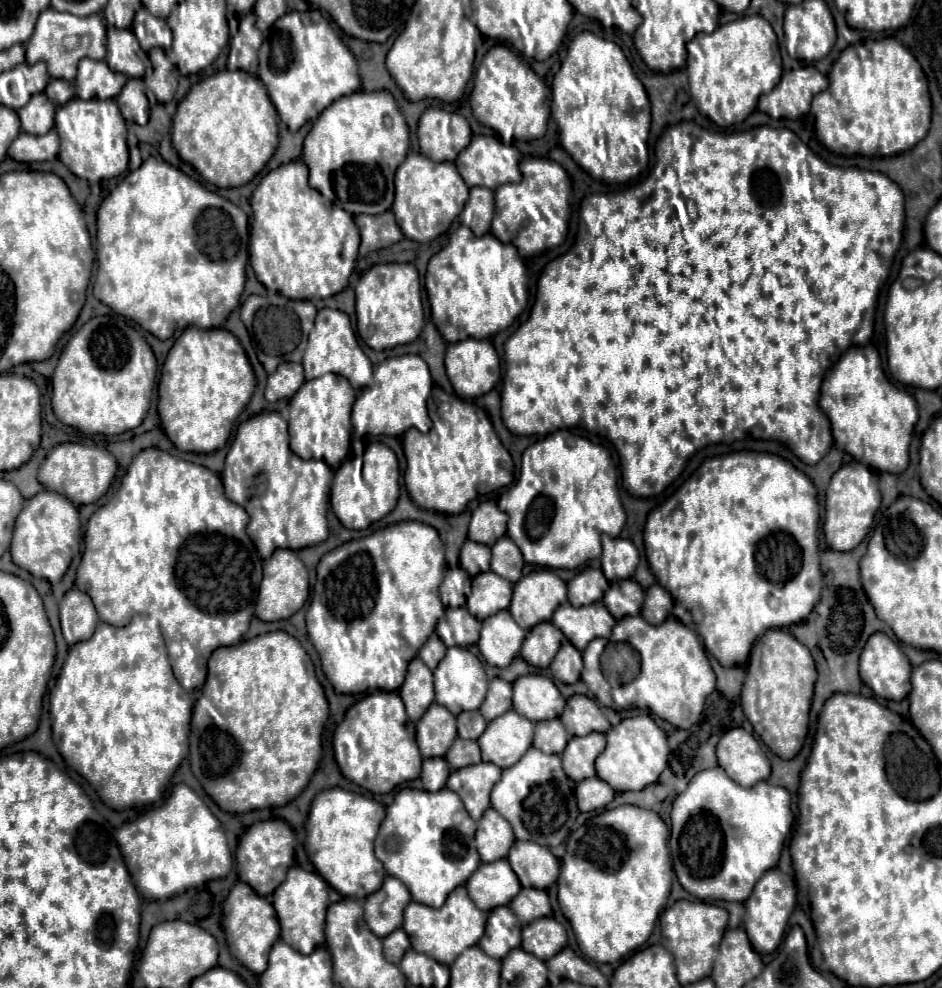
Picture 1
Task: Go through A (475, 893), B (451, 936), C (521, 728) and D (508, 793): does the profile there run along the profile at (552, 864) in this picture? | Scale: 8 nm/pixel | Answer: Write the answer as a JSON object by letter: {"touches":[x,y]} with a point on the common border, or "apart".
{"A":{"touches":[515,872]},"B":"apart","C":"apart","D":{"touches":[534,842]}}

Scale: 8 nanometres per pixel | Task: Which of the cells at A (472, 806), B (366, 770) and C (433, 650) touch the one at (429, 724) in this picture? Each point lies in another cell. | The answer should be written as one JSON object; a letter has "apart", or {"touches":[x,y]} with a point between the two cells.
{"A":"apart","B":{"touches":[416,742]},"C":"apart"}

